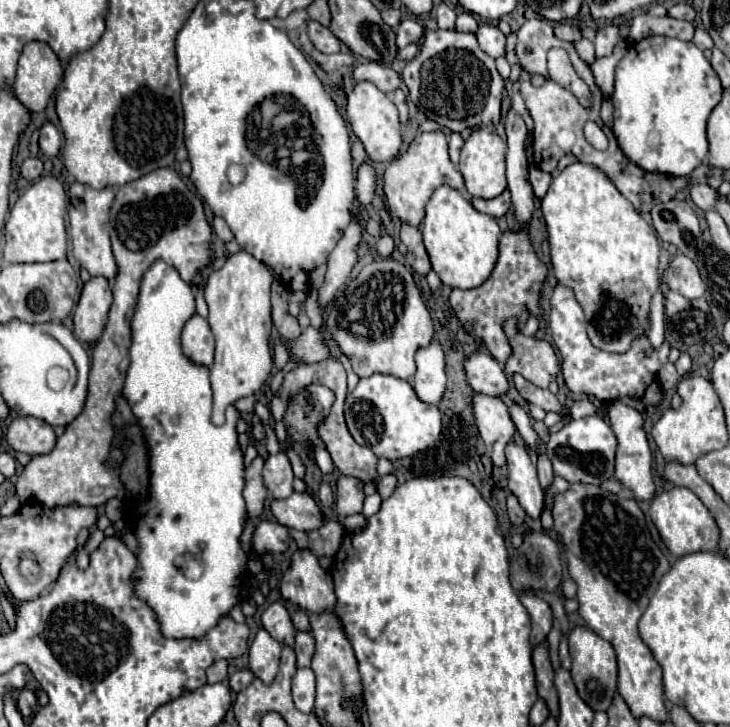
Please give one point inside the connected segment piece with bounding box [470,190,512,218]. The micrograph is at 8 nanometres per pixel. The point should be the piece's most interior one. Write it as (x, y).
(498, 206)

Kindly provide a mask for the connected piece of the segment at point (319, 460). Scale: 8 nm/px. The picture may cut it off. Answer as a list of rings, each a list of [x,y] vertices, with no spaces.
[[[316,448],[314,450],[314,458],[316,458],[316,464],[318,468],[324,472],[324,474],[332,474],[336,468],[334,468],[334,462],[330,460],[330,454],[324,450],[324,448]]]

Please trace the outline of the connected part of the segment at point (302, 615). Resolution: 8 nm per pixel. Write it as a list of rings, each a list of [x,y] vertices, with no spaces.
[[[294,610],[292,612],[292,622],[298,632],[310,632],[310,618],[304,610]]]

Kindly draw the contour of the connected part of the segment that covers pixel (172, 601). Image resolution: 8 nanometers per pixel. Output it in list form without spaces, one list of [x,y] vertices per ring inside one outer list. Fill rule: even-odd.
[[[158,260],[150,266],[150,270],[144,274],[142,278],[142,286],[140,286],[140,296],[138,296],[138,308],[136,314],[132,318],[132,346],[130,346],[130,368],[126,374],[126,384],[124,384],[124,398],[128,400],[132,412],[138,416],[140,426],[146,434],[148,446],[150,446],[150,498],[144,506],[130,510],[128,514],[128,522],[130,528],[134,530],[134,534],[138,536],[138,542],[142,546],[140,554],[138,554],[138,572],[136,572],[136,596],[140,596],[142,600],[146,600],[158,616],[158,622],[162,626],[162,634],[166,638],[198,638],[202,636],[206,630],[210,630],[212,626],[216,626],[218,618],[222,614],[228,614],[228,610],[236,604],[238,592],[240,592],[240,584],[244,578],[244,566],[246,566],[246,554],[240,546],[240,532],[246,524],[246,506],[244,506],[244,498],[242,498],[242,488],[244,488],[244,458],[242,458],[242,450],[238,446],[238,434],[236,434],[236,422],[240,418],[240,414],[236,412],[234,406],[226,408],[226,422],[222,426],[214,426],[208,424],[210,416],[212,416],[212,390],[210,390],[210,382],[208,382],[208,368],[206,366],[196,366],[194,362],[190,362],[182,350],[180,350],[180,332],[182,326],[186,324],[186,320],[194,314],[194,292],[192,288],[178,276],[178,272],[168,266],[166,262]],[[192,564],[202,564],[200,574],[192,574]]]

